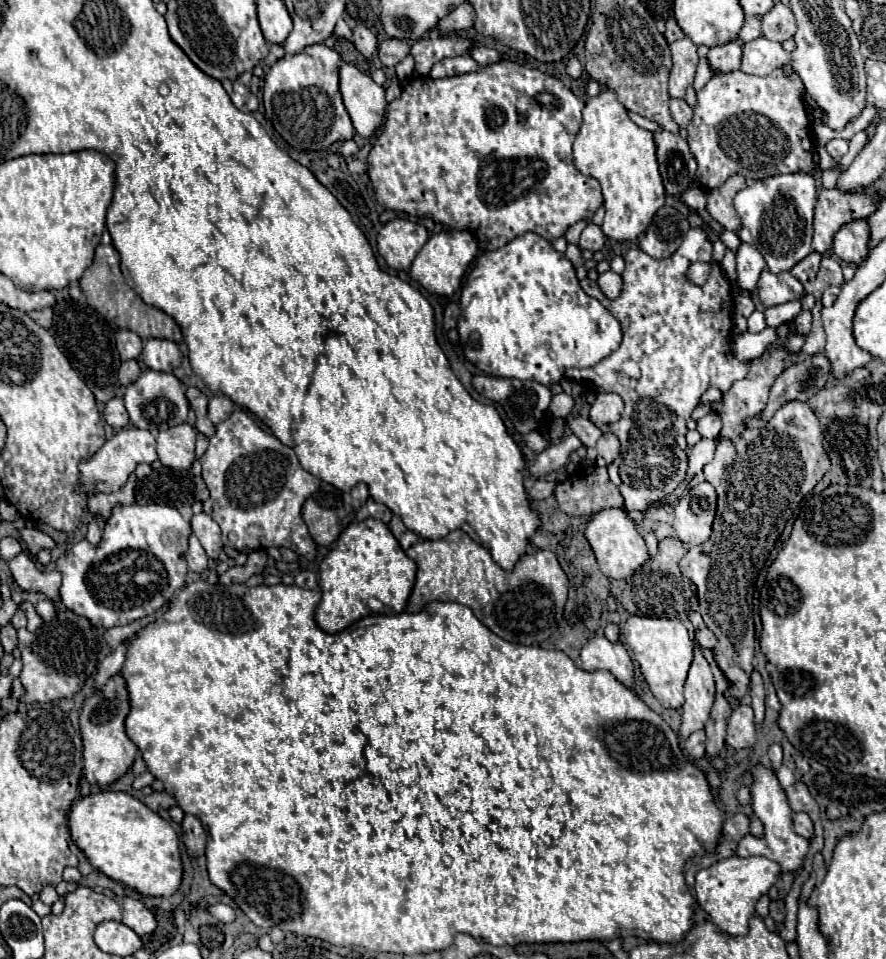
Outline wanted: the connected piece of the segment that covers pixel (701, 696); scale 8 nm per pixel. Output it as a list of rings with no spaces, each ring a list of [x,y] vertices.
[[[695,643],[695,659],[689,669],[689,677],[685,683],[685,703],[681,715],[679,735],[687,739],[687,735],[705,729],[711,707],[715,703],[715,679],[711,675],[711,667],[701,655]]]

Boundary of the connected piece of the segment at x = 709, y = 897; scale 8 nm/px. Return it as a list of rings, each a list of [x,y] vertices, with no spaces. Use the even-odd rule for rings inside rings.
[[[729,857],[723,861],[713,863],[707,869],[699,869],[695,875],[695,895],[697,895],[697,905],[707,913],[707,919],[715,923],[721,931],[729,935],[747,935],[747,921],[755,911],[755,901],[769,891],[769,887],[775,883],[779,877],[779,865],[775,861],[769,861],[765,857]]]

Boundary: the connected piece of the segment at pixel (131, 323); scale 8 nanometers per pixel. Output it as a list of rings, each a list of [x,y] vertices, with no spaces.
[[[99,245],[95,249],[95,261],[93,265],[83,273],[81,277],[81,291],[87,297],[87,303],[97,309],[107,321],[113,321],[119,329],[131,329],[141,339],[149,337],[161,337],[171,339],[175,343],[183,343],[183,333],[175,319],[171,319],[165,311],[145,305],[125,283],[121,269],[119,269],[119,255],[111,245]]]

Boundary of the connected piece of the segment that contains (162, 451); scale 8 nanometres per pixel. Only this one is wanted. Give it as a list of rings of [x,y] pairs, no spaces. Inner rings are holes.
[[[189,423],[169,427],[157,437],[157,455],[165,467],[189,469],[195,459],[197,429]]]

